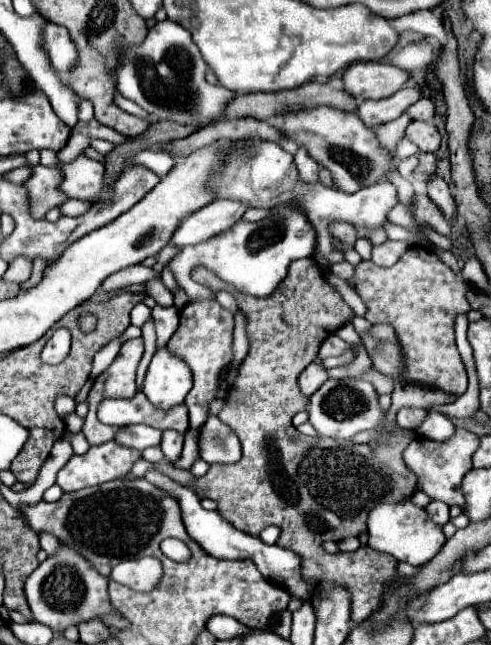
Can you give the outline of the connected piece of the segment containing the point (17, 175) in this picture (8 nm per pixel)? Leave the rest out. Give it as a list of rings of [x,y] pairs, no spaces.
[[[23,166],[23,168],[15,168],[15,170],[9,170],[9,172],[5,172],[3,176],[5,176],[5,178],[9,178],[11,182],[23,184],[23,182],[29,178],[29,174],[31,174],[31,168],[29,168],[29,166]]]

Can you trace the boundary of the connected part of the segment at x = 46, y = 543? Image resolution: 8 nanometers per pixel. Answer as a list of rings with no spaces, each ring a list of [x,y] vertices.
[[[41,534],[39,540],[41,540],[41,548],[49,554],[49,558],[57,554],[57,550],[59,550],[59,542],[57,542],[57,538],[53,538],[53,534]]]

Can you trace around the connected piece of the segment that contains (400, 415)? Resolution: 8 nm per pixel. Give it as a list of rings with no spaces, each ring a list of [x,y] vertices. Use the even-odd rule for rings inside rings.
[[[401,408],[397,412],[397,424],[401,428],[415,430],[427,418],[427,414],[429,414],[429,410],[421,410],[421,408]]]

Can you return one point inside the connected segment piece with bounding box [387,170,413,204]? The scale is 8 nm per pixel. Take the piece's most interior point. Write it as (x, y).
(404, 189)

